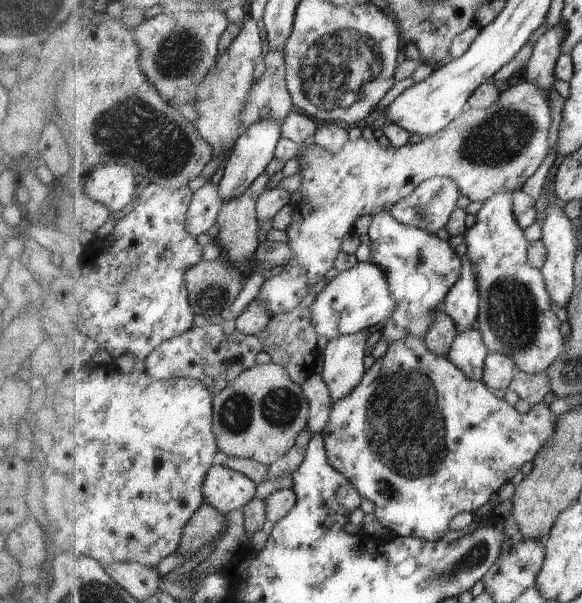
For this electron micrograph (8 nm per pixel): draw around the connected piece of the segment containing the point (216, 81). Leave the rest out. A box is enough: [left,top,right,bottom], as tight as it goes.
[195,17,264,161]

